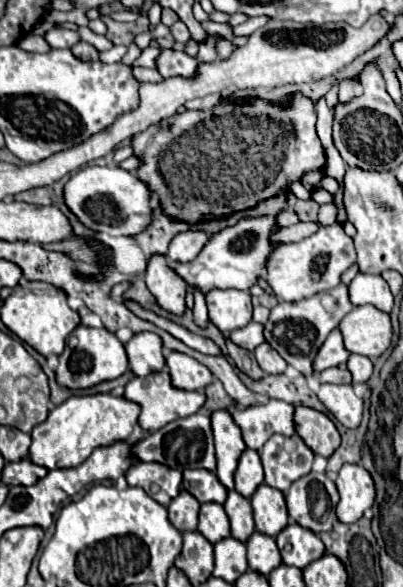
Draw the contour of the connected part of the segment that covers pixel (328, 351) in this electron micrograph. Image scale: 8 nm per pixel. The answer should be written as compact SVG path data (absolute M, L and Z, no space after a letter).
M335 328L317 352L317 358L313 362L315 374L319 374L325 368L339 366L339 364L347 362L347 358L349 358L349 350L343 350L343 336L339 334L339 328Z

